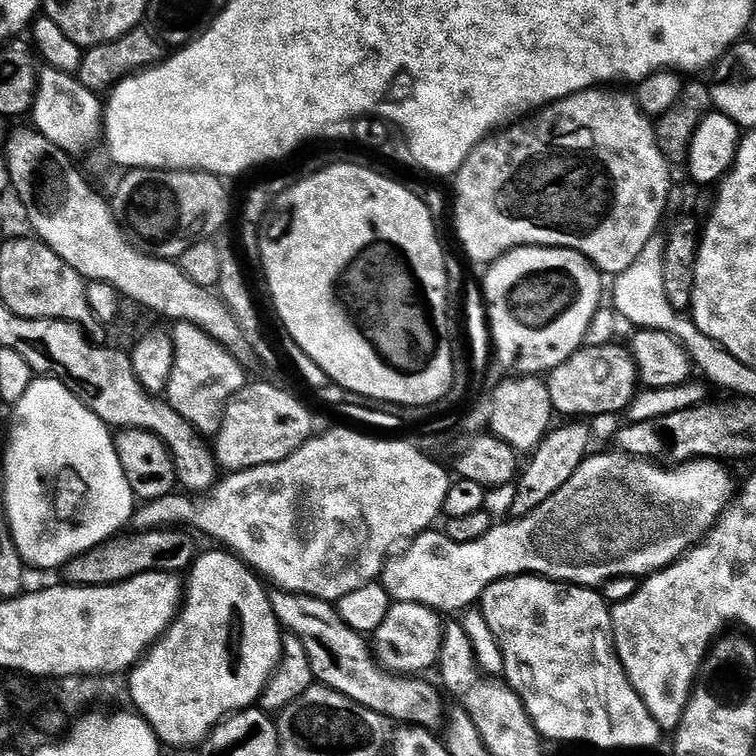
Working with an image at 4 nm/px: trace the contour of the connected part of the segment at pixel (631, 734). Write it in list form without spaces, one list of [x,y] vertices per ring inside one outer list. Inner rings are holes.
[[[533,577],[528,583],[530,584],[525,586],[524,594],[526,597],[532,598],[528,602],[530,608],[516,608],[513,612],[507,612],[506,609],[502,608],[500,601],[496,600],[491,604],[488,598],[484,598],[479,601],[478,610],[483,614],[486,624],[489,626],[490,632],[494,634],[500,652],[503,654],[504,671],[502,674],[504,680],[521,698],[523,706],[541,739],[552,742],[584,742],[600,750],[646,750],[656,747],[662,735],[664,735],[664,730],[660,723],[652,717],[645,702],[633,688],[625,666],[615,652],[612,611],[603,593],[600,593],[597,589],[572,585],[571,583],[543,580],[540,577]]]

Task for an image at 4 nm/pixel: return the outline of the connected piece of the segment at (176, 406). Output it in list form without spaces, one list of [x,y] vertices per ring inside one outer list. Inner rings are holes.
[[[182,322],[175,323],[173,328],[174,332],[170,335],[174,350],[173,366],[169,376],[169,383],[164,393],[166,401],[197,432],[204,436],[214,436],[220,428],[220,417],[223,415],[225,404],[245,389],[243,387],[246,384],[247,369],[240,361],[234,361],[232,356],[224,351],[216,340],[210,339],[200,328],[190,323]]]

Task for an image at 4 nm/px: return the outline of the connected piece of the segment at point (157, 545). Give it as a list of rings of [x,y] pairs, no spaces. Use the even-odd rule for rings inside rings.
[[[159,528],[117,534],[110,540],[97,543],[88,552],[69,560],[62,569],[63,583],[76,590],[104,588],[107,584],[127,585],[128,580],[136,575],[150,572],[181,573],[192,562],[196,554],[195,535],[189,531]]]

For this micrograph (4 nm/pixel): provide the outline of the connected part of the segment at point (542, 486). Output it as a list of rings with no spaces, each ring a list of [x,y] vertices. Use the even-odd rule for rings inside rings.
[[[572,420],[564,422],[564,425],[560,427],[559,425],[553,427],[531,453],[528,466],[523,474],[521,471],[515,483],[514,489],[516,488],[516,490],[512,498],[509,515],[513,519],[522,518],[564,486],[591,451],[590,438],[592,439],[591,425],[582,420]]]

